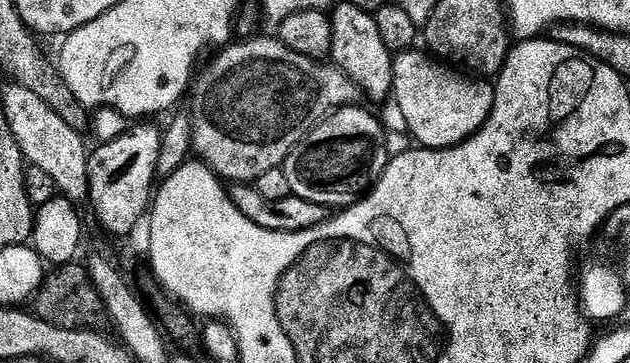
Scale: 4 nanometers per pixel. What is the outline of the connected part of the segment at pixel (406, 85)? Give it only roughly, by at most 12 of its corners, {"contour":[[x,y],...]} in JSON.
{"contour":[[419,51],[394,57],[393,100],[422,147],[454,148],[495,89]]}

